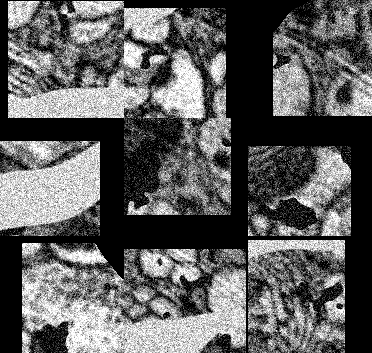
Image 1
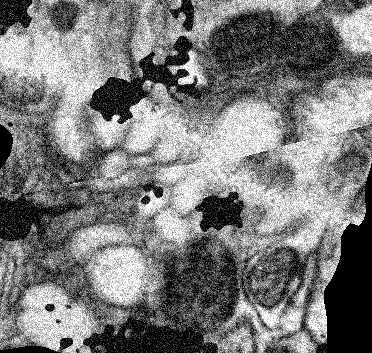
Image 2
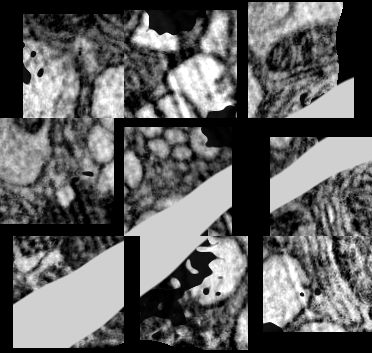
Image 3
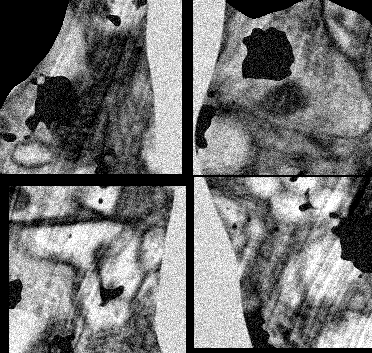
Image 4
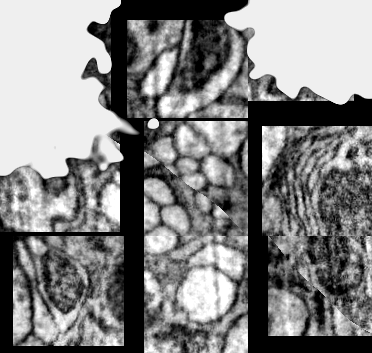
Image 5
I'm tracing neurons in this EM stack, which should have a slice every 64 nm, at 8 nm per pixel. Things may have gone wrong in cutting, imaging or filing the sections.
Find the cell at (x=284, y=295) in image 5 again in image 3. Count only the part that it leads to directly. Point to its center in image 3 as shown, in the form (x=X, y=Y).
(x=271, y=299)

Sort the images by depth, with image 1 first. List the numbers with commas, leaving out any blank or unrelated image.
1, 4, 3, 2, 5

